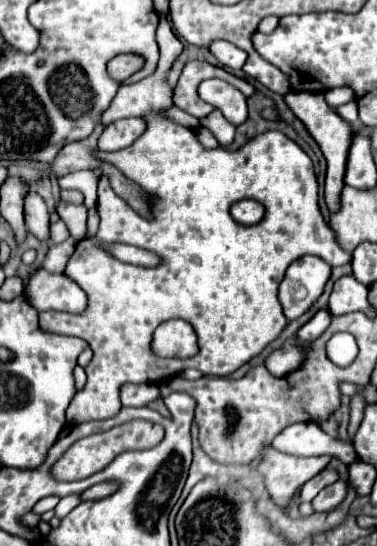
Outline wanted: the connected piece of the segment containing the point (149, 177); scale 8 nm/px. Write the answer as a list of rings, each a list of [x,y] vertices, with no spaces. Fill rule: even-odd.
[[[162,16],[160,19],[156,30],[156,41],[160,50],[160,59],[157,68],[155,69],[155,73],[149,75],[147,79],[135,83],[135,85],[123,85],[123,87],[119,89],[117,97],[113,99],[113,105],[111,105],[111,107],[103,113],[103,117],[101,117],[101,125],[103,125],[103,127],[107,127],[111,121],[117,121],[117,117],[141,117],[141,119],[145,119],[145,123],[147,123],[145,133],[143,133],[133,145],[129,145],[129,147],[125,147],[125,149],[121,149],[121,151],[113,151],[113,153],[103,153],[103,151],[101,151],[101,153],[99,153],[101,161],[111,163],[113,167],[117,167],[129,181],[137,183],[145,193],[149,193],[149,195],[153,197],[153,199],[151,199],[151,215],[153,215],[153,219],[145,219],[145,217],[141,217],[137,211],[133,211],[121,197],[115,195],[115,191],[109,187],[107,181],[99,183],[99,189],[97,189],[97,213],[99,213],[101,223],[99,223],[97,237],[95,237],[95,239],[81,239],[81,241],[77,243],[75,253],[71,255],[71,259],[69,259],[65,271],[63,271],[65,277],[69,277],[71,281],[75,281],[75,283],[85,291],[85,295],[87,295],[87,309],[85,309],[83,313],[79,313],[79,315],[55,311],[41,312],[38,315],[39,327],[41,327],[43,331],[57,333],[57,335],[75,335],[75,337],[81,337],[81,339],[85,339],[85,341],[91,345],[91,349],[93,349],[93,363],[89,363],[89,365],[85,367],[85,371],[87,371],[87,385],[85,385],[83,391],[75,393],[75,397],[71,399],[71,403],[69,403],[69,407],[67,407],[67,423],[71,423],[71,425],[77,425],[77,423],[83,423],[83,421],[97,421],[97,419],[109,419],[109,417],[113,417],[113,415],[121,409],[121,403],[119,403],[119,389],[121,389],[121,385],[125,385],[125,383],[151,383],[151,385],[163,385],[163,383],[167,383],[169,379],[173,379],[175,375],[179,375],[179,373],[181,373],[183,369],[187,369],[187,367],[195,367],[195,369],[203,371],[205,375],[217,375],[217,377],[231,375],[231,373],[237,371],[241,365],[245,365],[245,363],[251,361],[255,355],[259,355],[259,353],[261,353],[271,341],[275,341],[275,339],[281,335],[281,331],[285,329],[287,317],[283,315],[283,307],[281,307],[281,303],[279,303],[277,289],[279,289],[279,283],[283,281],[285,269],[287,269],[295,259],[299,259],[299,257],[303,257],[303,255],[319,255],[323,261],[329,261],[331,267],[345,265],[345,263],[351,261],[351,253],[347,253],[347,251],[337,243],[335,233],[331,233],[331,227],[327,225],[327,221],[323,219],[323,215],[321,215],[321,211],[319,211],[319,203],[317,203],[317,179],[315,179],[315,173],[313,173],[313,163],[311,163],[311,159],[307,157],[307,153],[305,153],[295,141],[291,141],[289,137],[285,137],[281,131],[267,131],[267,133],[263,133],[263,135],[257,135],[257,137],[251,139],[249,143],[245,143],[239,151],[205,149],[205,147],[197,141],[195,133],[193,133],[189,127],[183,127],[183,125],[171,121],[169,117],[166,117],[163,114],[163,111],[174,105],[172,99],[173,87],[168,84],[167,77],[174,61],[181,54],[184,46],[175,36],[172,25],[168,22],[166,16]],[[247,197],[259,201],[259,203],[265,207],[265,219],[261,219],[257,225],[251,225],[251,227],[241,225],[241,223],[233,221],[233,217],[229,217],[229,207],[233,205],[233,201],[247,199]],[[99,241],[105,241],[105,243],[127,243],[127,245],[135,245],[135,247],[141,247],[141,249],[147,249],[147,251],[157,253],[163,261],[161,261],[161,265],[153,267],[153,269],[127,265],[127,263],[117,261],[117,259],[111,257],[109,253],[105,253],[105,251],[99,247]],[[175,317],[185,319],[187,323],[191,323],[193,329],[195,329],[195,333],[197,333],[197,337],[199,337],[199,353],[197,353],[195,357],[191,357],[191,359],[163,359],[163,357],[157,357],[157,355],[153,353],[153,349],[151,349],[153,331],[155,331],[163,321],[175,319]]]

